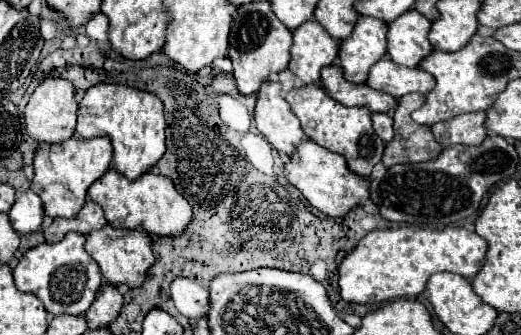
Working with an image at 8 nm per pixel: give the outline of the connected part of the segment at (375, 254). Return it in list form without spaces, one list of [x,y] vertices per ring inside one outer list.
[[[465,227],[445,229],[375,229],[357,241],[339,265],[339,293],[349,303],[381,303],[399,297],[415,297],[437,271],[457,273],[473,279],[485,263],[485,239]]]

